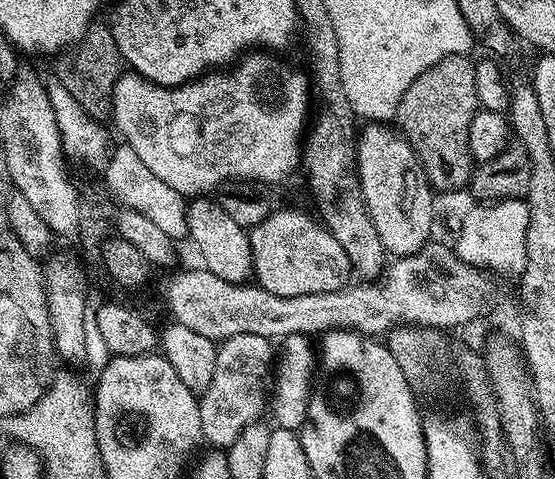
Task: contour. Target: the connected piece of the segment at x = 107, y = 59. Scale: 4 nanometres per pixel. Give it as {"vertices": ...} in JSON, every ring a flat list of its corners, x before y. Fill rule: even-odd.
{"vertices":[[94,20,88,26,76,46,59,57,60,62,54,70,70,95,89,116,102,122,111,115,113,86,121,76,124,61,118,52,111,27,105,21,100,21]]}

